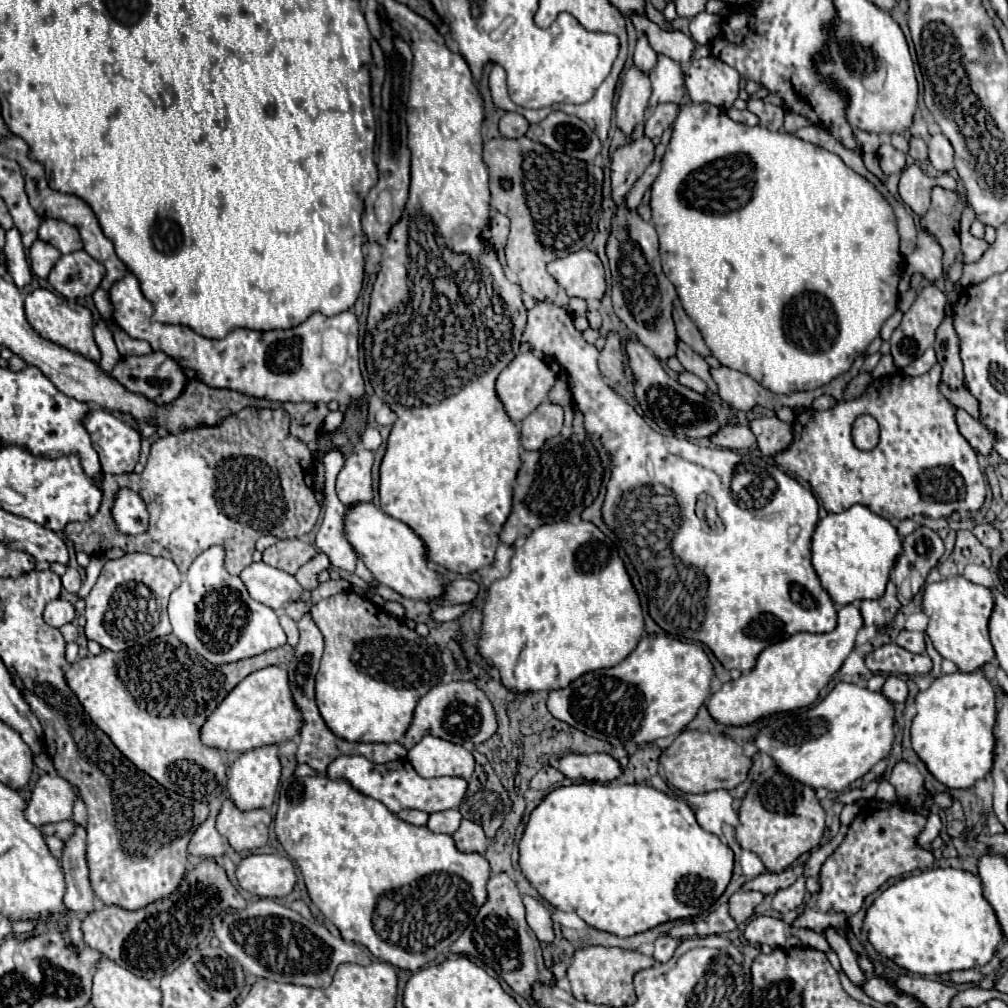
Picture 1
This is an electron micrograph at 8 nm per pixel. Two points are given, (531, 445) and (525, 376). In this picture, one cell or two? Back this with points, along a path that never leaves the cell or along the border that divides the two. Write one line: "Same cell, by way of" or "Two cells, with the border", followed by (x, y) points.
Two cells, with the border (519, 427), (523, 418), (530, 415), (540, 403), (547, 400)

